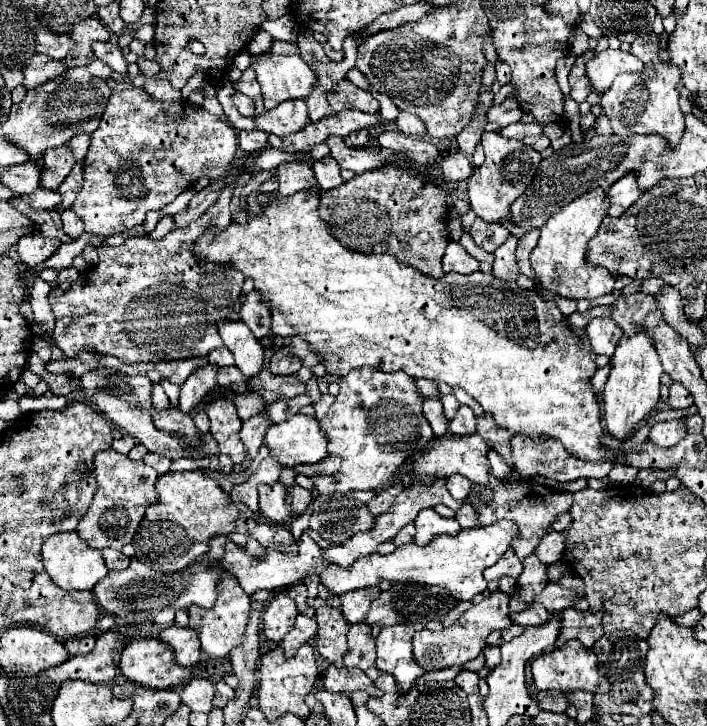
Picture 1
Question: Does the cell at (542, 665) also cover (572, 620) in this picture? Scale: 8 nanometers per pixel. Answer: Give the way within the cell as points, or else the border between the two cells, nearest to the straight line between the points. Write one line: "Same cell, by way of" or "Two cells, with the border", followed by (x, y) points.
Two cells, with the border (556, 647), (562, 648), (569, 640), (579, 639), (583, 643), (583, 646), (592, 649)

